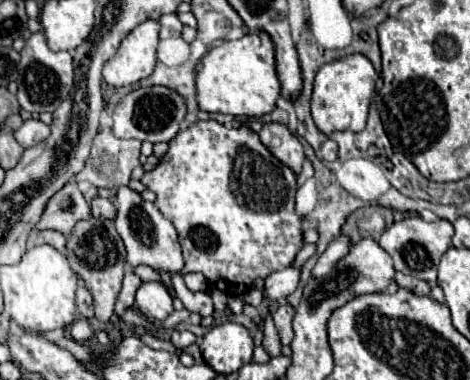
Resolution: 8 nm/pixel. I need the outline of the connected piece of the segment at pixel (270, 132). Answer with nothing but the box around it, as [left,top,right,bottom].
[260,123,304,175]

